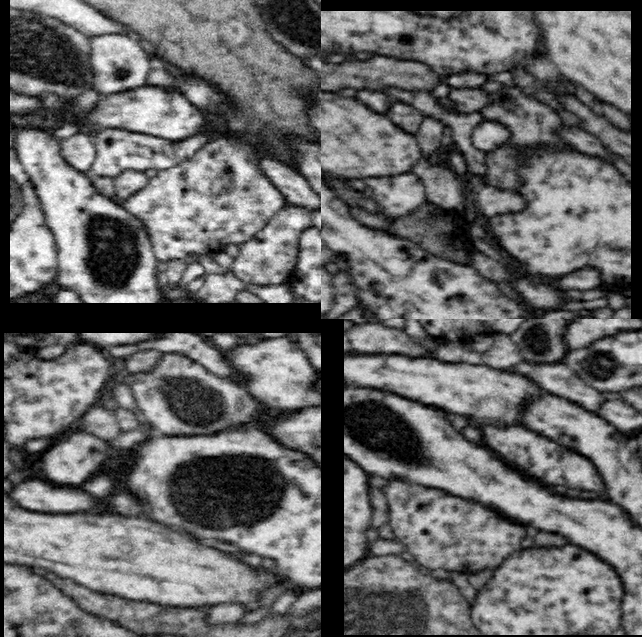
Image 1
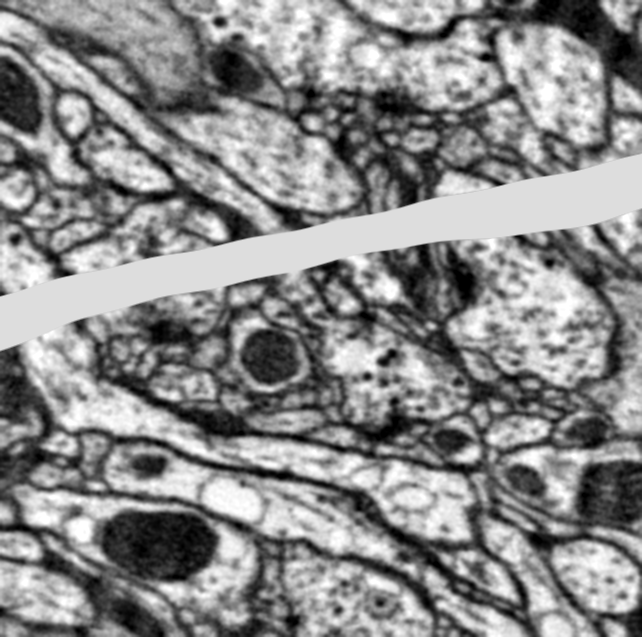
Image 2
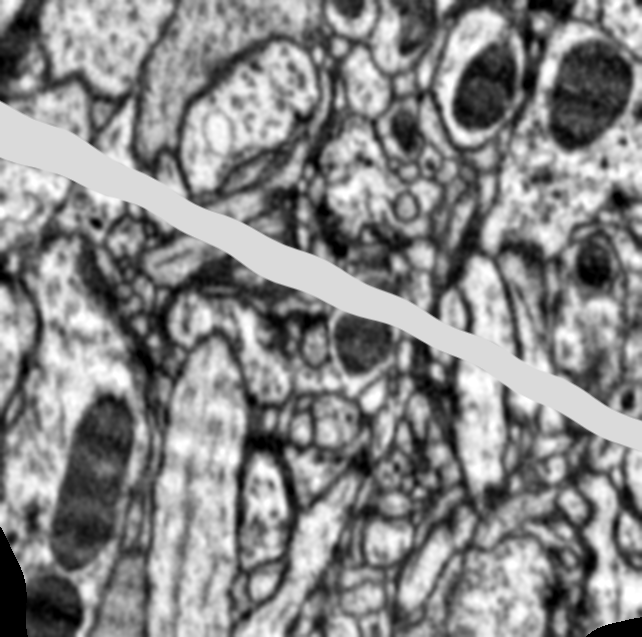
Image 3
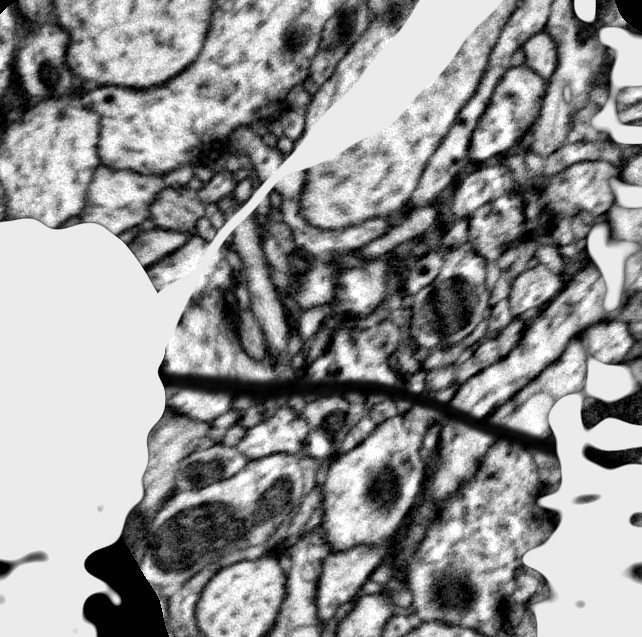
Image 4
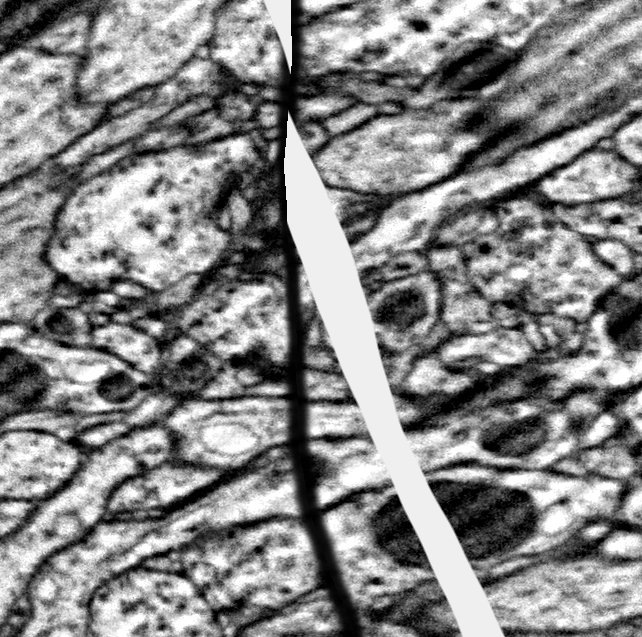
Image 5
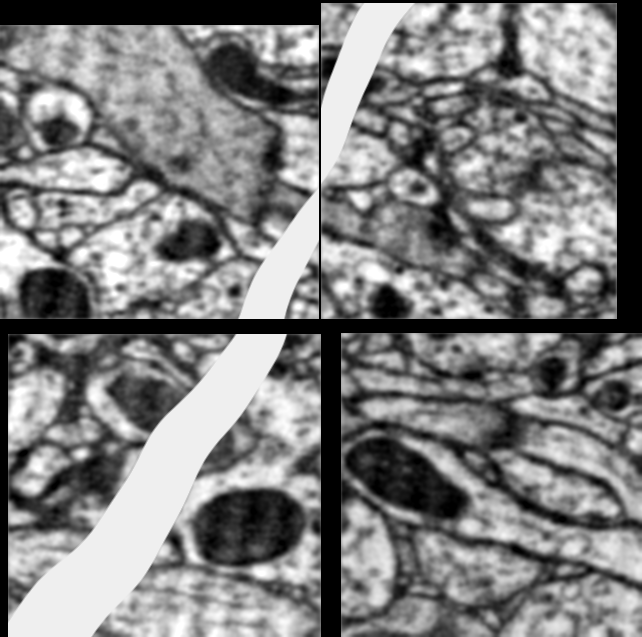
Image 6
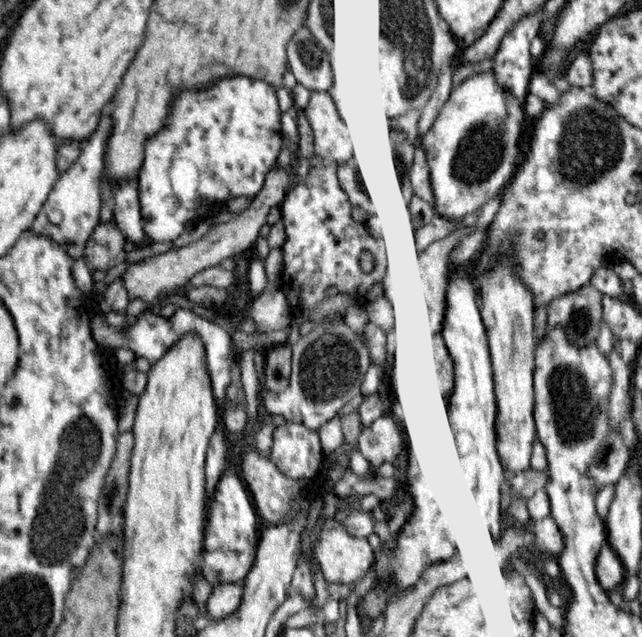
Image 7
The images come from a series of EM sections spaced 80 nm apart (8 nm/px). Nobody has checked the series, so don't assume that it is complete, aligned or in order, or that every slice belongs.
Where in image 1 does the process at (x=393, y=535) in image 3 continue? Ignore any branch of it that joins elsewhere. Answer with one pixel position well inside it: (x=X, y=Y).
(x=218, y=198)

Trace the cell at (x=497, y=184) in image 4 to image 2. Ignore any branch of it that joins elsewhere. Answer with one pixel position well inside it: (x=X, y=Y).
(x=200, y=222)

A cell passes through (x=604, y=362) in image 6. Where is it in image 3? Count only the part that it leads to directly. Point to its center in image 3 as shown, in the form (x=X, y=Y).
(x=369, y=90)

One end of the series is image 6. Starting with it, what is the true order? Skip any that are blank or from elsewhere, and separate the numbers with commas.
6, 1, 5, 2, 4, 7, 3

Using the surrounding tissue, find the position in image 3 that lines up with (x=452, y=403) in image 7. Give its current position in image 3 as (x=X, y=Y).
(x=454, y=377)

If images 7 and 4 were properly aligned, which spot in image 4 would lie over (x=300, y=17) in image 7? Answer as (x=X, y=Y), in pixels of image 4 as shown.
(x=173, y=491)

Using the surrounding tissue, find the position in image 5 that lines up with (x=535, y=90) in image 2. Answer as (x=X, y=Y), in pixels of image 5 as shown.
(x=180, y=37)

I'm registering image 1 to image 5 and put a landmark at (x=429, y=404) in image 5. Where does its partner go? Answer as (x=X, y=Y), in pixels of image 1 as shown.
(x=277, y=378)

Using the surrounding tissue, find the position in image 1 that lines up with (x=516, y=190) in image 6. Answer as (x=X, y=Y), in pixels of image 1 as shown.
(x=535, y=187)

